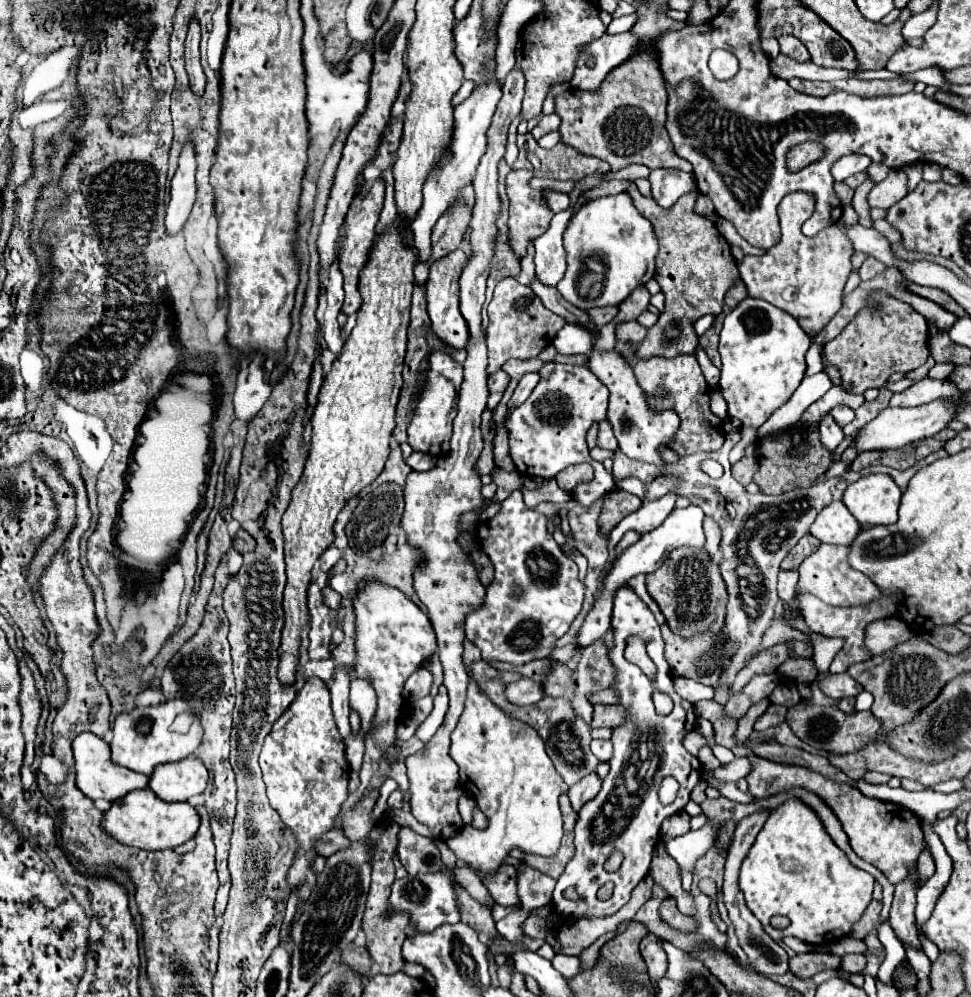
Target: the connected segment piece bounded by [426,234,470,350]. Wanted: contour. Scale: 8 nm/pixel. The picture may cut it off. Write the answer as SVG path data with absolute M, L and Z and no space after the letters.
M468 234L464 238L464 246L450 252L446 258L440 258L438 262L434 262L430 266L430 276L426 282L426 300L428 300L428 316L432 320L432 330L434 334L448 346L452 346L454 350L464 350L466 342L470 340L470 332L466 326L466 320L462 318L460 310L458 310L458 278L460 272L468 260Z

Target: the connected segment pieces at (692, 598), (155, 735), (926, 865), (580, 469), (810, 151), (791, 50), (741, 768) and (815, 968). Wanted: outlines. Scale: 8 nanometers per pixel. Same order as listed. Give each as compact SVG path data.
M682 548L674 550L662 568L646 580L650 596L658 602L666 622L672 632L684 638L692 638L702 632L720 632L724 626L724 606L726 606L726 588L720 576L718 564L710 560L704 550Z
M176 698L172 702L164 702L164 704L148 706L148 708L136 708L132 712L120 714L112 728L112 732L114 732L114 738L110 742L112 762L150 776L158 764L188 758L202 740L202 726L200 726L198 718L194 718L188 732L176 732L174 720L178 718L180 712L186 712L186 710L188 710L188 704L180 698Z
M926 846L918 858L918 876L920 876L920 882L926 882L930 876L934 874L934 858L930 854L930 848Z
M588 463L569 466L556 474L556 482L564 492L572 492L574 486L580 482L590 482L590 478L594 478L594 470Z
M808 142L808 144L799 144L788 151L787 166L790 170L800 170L800 168L808 166L810 162L815 162L822 158L823 154L824 148L812 144L812 142Z
M782 36L782 38L778 38L778 42L780 42L780 52L782 54L786 54L786 56L798 60L798 62L810 62L810 54L808 54L806 46L798 38Z
M738 758L738 760L732 760L730 764L724 764L724 766L716 768L716 770L704 770L702 772L702 780L714 778L718 782L738 782L748 772L750 772L750 762Z
M804 952L790 958L790 972L800 978L810 978L820 970L838 970L840 958L826 952Z

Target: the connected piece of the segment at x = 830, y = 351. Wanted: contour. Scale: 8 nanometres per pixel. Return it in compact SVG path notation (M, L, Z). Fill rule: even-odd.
M882 290L870 292L866 306L856 312L850 324L824 346L822 364L838 366L842 372L842 390L864 394L868 388L880 388L894 372L912 372L930 356L928 322L906 302L888 296Z

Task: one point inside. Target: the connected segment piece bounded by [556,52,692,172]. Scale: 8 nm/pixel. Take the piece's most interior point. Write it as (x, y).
(624, 122)

